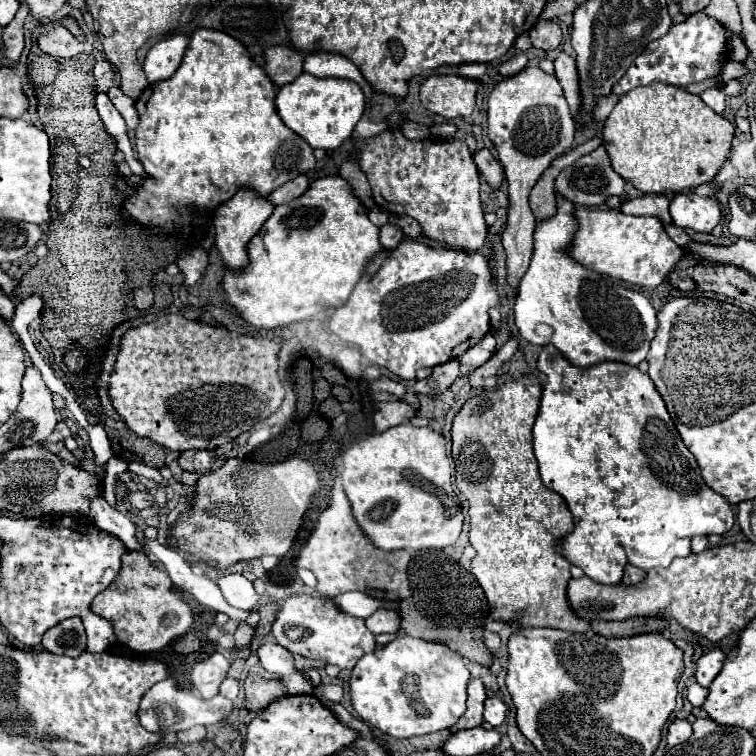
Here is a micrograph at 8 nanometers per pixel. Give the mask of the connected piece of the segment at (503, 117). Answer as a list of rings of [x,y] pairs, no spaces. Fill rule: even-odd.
[[[527,66],[519,74],[501,80],[489,94],[487,134],[495,144],[509,184],[507,228],[501,236],[507,250],[507,280],[511,286],[517,286],[521,276],[527,272],[533,252],[537,218],[529,208],[529,192],[551,162],[571,150],[575,130],[575,120],[569,114],[569,106],[557,78],[545,74],[541,68]]]

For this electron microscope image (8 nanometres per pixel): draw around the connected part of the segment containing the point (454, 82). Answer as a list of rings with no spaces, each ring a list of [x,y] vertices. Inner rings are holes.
[[[433,74],[421,84],[421,102],[427,110],[445,118],[469,116],[475,108],[477,86],[477,80],[471,78]]]

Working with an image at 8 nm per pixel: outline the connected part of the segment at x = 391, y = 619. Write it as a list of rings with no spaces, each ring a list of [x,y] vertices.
[[[379,608],[369,618],[365,618],[365,626],[373,634],[397,632],[399,630],[399,624],[401,624],[401,616],[393,608]]]

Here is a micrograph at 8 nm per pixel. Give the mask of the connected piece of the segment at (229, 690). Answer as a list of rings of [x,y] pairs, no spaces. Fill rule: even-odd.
[[[225,678],[225,682],[221,684],[221,694],[229,700],[235,700],[239,694],[239,680],[235,678]]]

